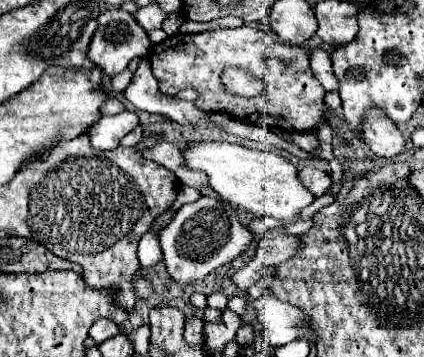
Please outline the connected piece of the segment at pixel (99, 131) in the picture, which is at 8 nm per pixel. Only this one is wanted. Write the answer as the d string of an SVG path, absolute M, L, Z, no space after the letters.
M124 110L116 116L104 116L100 124L92 126L88 132L90 144L98 150L114 150L120 140L138 126L138 116L130 110Z

